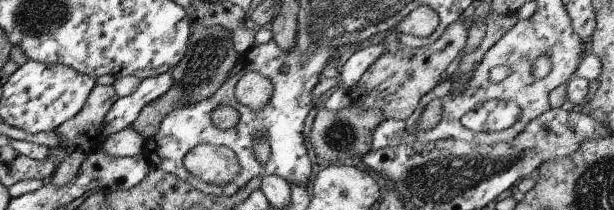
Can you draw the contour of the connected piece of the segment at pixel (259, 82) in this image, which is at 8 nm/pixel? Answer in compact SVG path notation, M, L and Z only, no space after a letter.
M248 71L237 82L234 91L239 104L259 112L270 103L274 90L270 79L256 71Z

